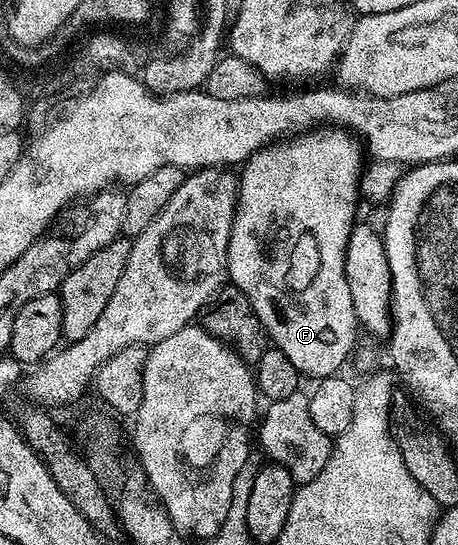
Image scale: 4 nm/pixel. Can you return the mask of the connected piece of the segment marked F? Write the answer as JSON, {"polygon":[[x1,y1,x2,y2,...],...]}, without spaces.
{"polygon":[[325,124,315,130,306,130,302,134,291,135,287,140,264,146,248,157,248,161,243,163,241,169,244,171,239,171,238,174,236,214,232,218,232,231,228,245,227,281,239,288,246,296,246,300,250,300,250,308,254,308,258,320,262,320,271,345,283,352,289,358,290,364,294,364,294,368,300,370,301,375,308,377,309,374,312,380,333,377,339,371,336,369,347,360,348,353,351,355,357,345,356,330,358,334,358,323,354,312,354,300,350,300,350,286,346,284,346,276,344,275,344,257,346,256,346,244,350,240,350,232,358,222,356,201,360,202,362,198,360,175,365,162,366,154,359,138,341,127]]}

